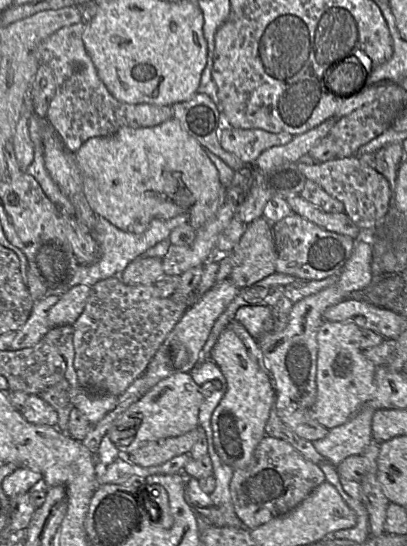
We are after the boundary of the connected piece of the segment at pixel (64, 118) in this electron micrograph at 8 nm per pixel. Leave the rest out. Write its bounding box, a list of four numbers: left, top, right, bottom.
[38,22,174,152]

